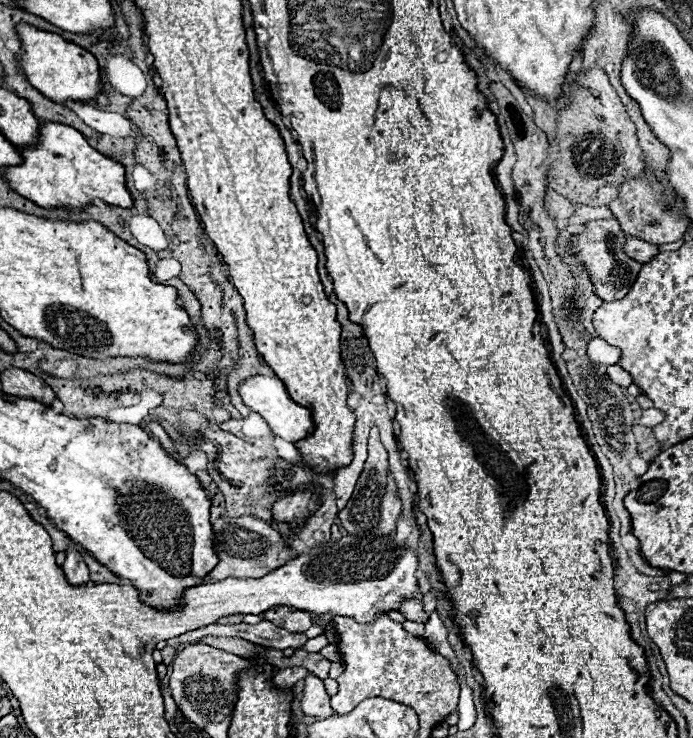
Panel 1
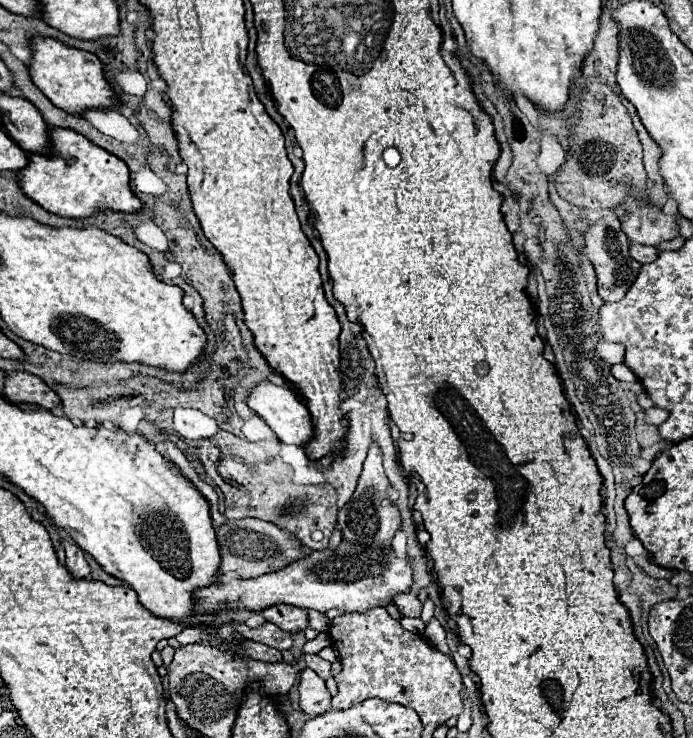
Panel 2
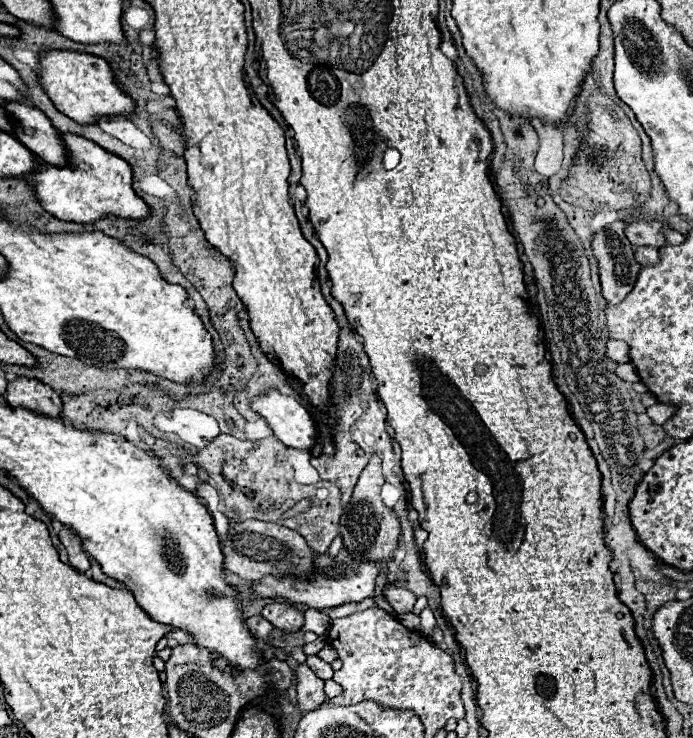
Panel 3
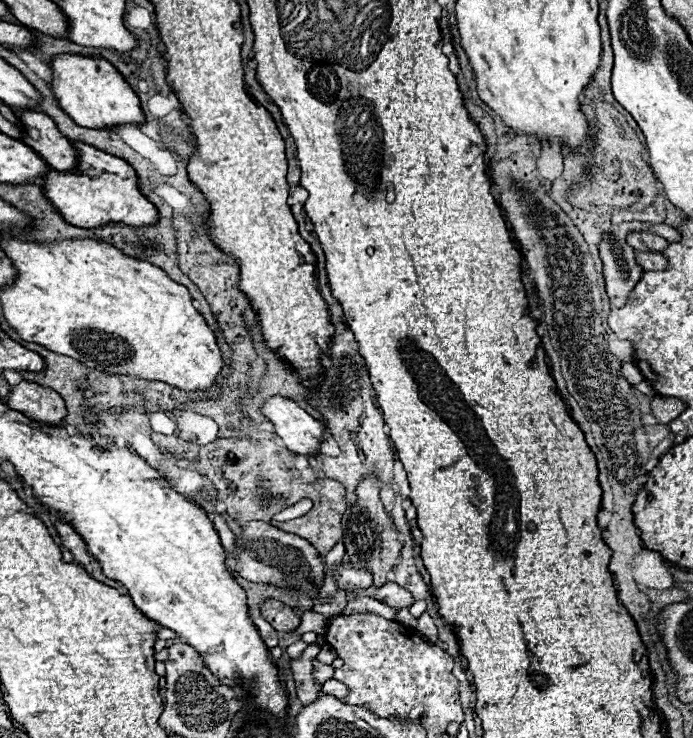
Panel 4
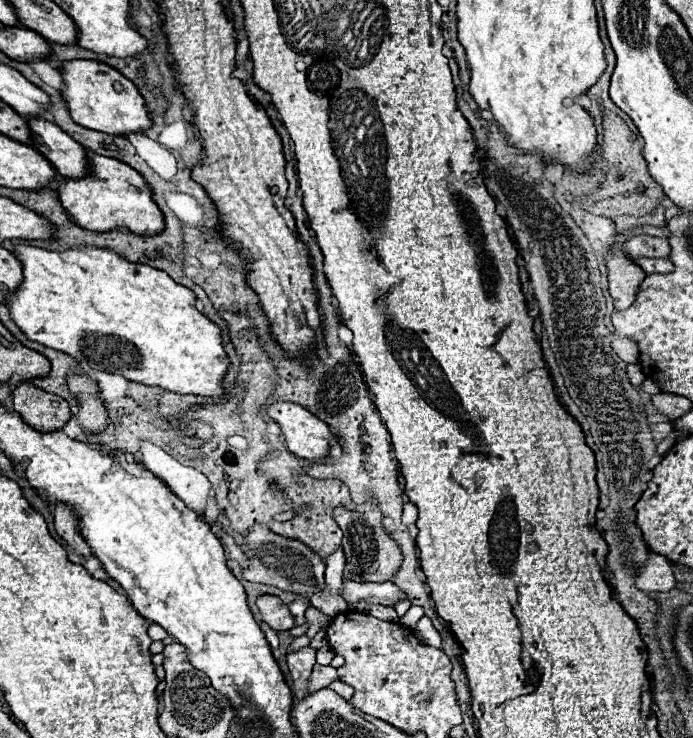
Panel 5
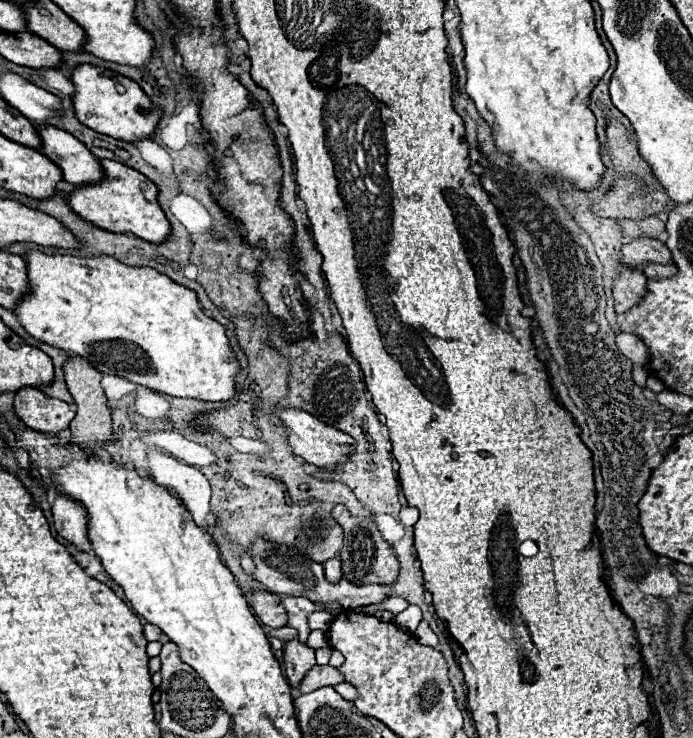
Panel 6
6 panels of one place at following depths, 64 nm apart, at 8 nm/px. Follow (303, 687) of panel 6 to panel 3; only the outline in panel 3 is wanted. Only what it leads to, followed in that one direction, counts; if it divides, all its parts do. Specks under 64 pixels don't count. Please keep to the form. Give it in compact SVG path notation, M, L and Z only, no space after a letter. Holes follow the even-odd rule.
M308 656L306 662L308 662L308 666L310 666L310 668L316 672L316 676L318 676L318 678L322 678L322 680L328 680L328 678L332 678L334 670L332 670L332 666L330 666L328 662L320 660L318 656Z

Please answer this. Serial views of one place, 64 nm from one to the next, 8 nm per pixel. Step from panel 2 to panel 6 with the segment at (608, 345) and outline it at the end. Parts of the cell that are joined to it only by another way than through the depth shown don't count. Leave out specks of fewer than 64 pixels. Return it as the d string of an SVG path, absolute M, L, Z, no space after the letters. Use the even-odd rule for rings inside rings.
M618 334L618 350L634 364L644 365L648 359L648 349L636 334Z

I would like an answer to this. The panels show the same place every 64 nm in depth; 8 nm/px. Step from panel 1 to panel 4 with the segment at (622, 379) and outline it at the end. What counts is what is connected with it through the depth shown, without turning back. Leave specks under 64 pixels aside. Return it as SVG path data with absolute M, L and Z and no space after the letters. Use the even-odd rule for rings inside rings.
M624 364L624 366L622 366L622 376L624 376L632 386L636 386L636 384L640 384L640 382L644 380L644 376L640 374L640 370L638 370L636 364Z

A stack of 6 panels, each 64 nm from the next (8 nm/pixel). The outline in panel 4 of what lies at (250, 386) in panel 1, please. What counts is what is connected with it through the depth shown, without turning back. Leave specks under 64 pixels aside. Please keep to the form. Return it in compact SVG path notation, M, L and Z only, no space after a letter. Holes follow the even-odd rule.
M274 396L262 406L262 414L276 426L276 434L290 452L304 456L316 456L320 452L326 428L294 400Z

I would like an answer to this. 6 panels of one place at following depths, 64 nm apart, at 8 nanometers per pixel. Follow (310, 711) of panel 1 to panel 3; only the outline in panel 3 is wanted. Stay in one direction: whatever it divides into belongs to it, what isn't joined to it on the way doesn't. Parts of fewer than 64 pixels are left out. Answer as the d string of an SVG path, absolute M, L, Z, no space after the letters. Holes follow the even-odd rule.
M298 664L296 666L296 688L298 688L298 706L300 710L308 712L318 708L322 702L326 702L324 694L324 680L320 680L308 664Z

